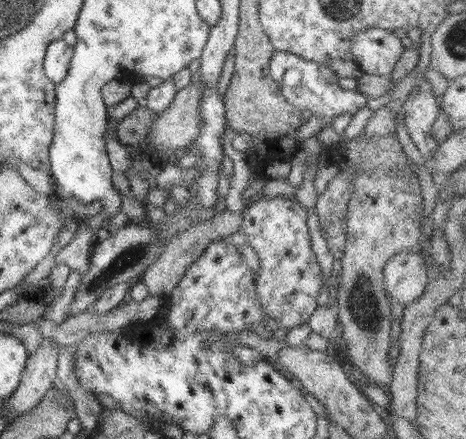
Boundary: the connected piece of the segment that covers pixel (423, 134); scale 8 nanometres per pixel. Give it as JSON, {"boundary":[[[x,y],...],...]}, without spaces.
{"boundary":[[[422,81],[419,85],[416,85],[411,94],[408,95],[408,99],[404,102],[402,108],[406,111],[404,120],[410,138],[417,146],[421,156],[426,160],[431,159],[440,144],[431,135],[431,126],[439,113],[439,99],[432,93],[429,81]]]}

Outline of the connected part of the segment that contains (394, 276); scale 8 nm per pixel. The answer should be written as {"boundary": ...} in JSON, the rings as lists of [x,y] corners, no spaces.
{"boundary":[[[412,251],[394,254],[382,272],[384,290],[388,298],[408,306],[422,296],[431,277],[427,264],[425,254],[416,254]]]}

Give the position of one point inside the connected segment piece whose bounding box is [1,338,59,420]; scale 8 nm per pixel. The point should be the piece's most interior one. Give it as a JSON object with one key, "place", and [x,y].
{"place":[38,377]}

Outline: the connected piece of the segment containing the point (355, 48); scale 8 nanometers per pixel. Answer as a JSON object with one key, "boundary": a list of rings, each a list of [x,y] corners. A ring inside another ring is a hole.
{"boundary":[[[380,28],[354,33],[350,42],[351,54],[359,68],[378,76],[390,73],[405,49],[402,40],[392,31]]]}

